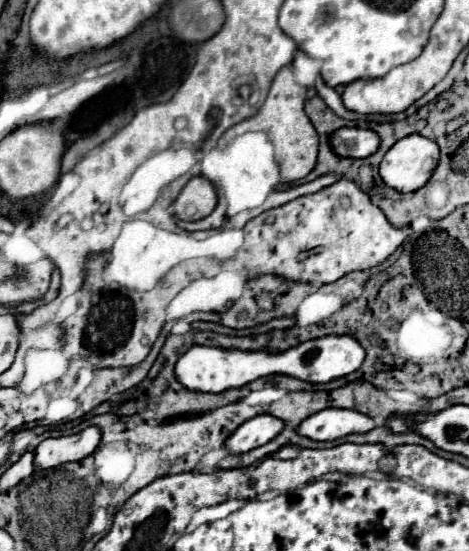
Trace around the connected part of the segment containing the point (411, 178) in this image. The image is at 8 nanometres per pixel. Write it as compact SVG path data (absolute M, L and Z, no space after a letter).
M407 135L385 153L379 175L387 187L399 193L413 193L429 181L437 159L437 143L421 135Z

